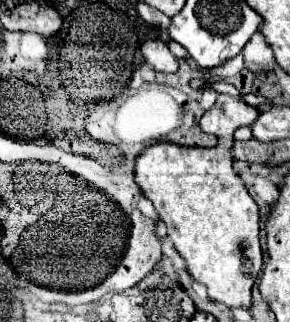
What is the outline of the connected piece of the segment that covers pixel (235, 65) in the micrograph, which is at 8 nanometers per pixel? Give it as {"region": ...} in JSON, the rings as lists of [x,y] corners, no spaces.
{"region":[[[236,55],[234,59],[230,59],[230,61],[226,61],[226,63],[222,63],[222,67],[214,67],[214,71],[206,71],[204,67],[200,69],[198,65],[194,65],[194,61],[190,59],[190,57],[186,57],[186,63],[190,65],[190,67],[194,67],[194,69],[198,69],[198,71],[202,71],[202,73],[206,73],[206,75],[212,75],[212,77],[220,77],[220,79],[226,79],[226,77],[232,77],[232,75],[236,75],[242,67],[244,67],[244,61],[242,61],[242,55]]]}

